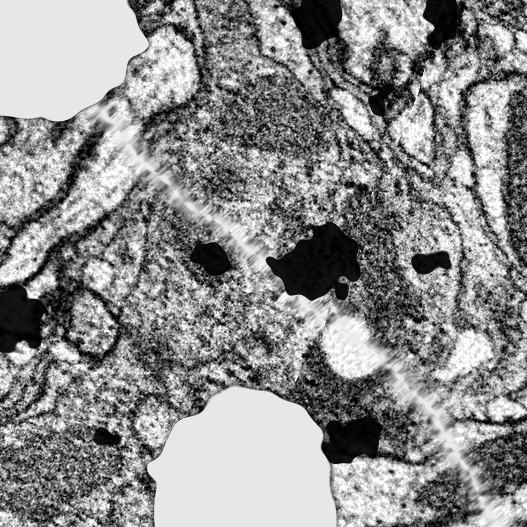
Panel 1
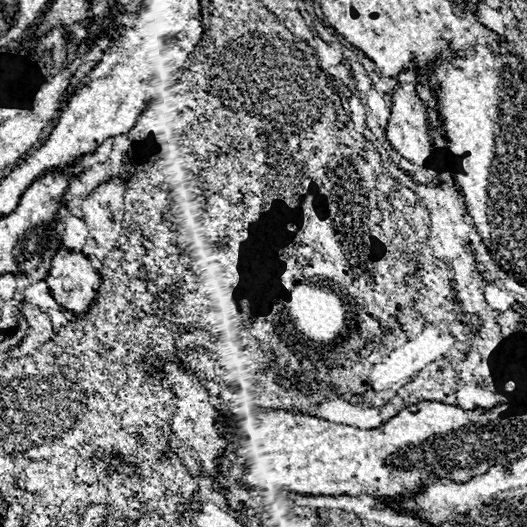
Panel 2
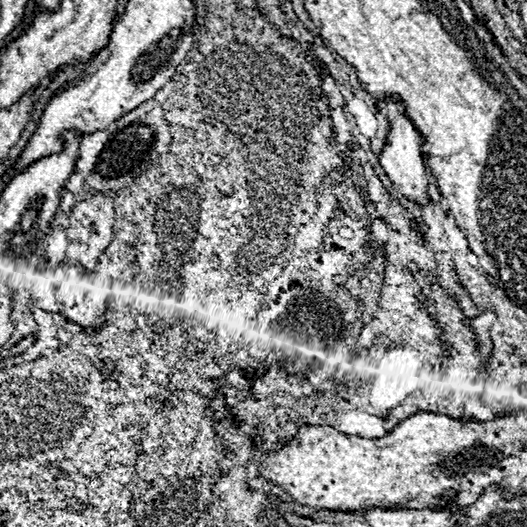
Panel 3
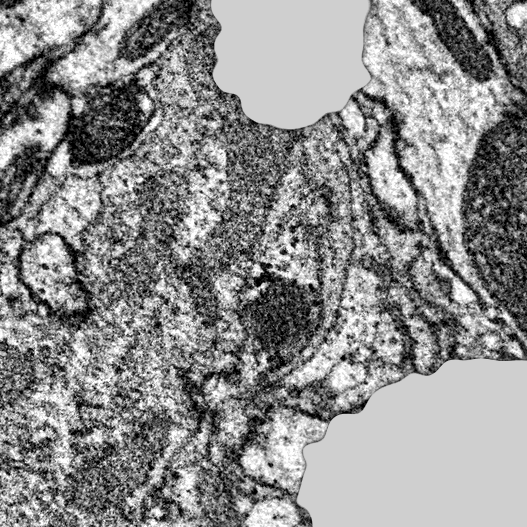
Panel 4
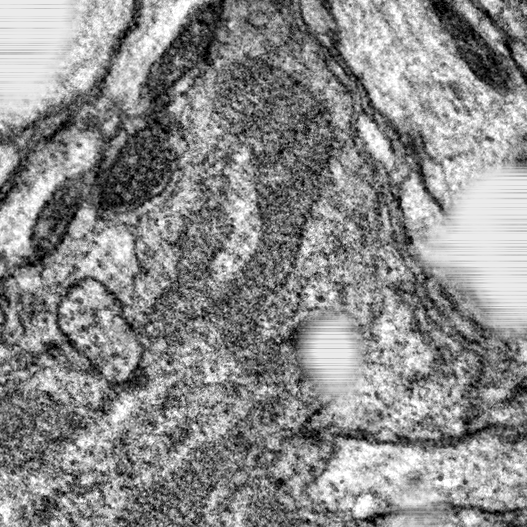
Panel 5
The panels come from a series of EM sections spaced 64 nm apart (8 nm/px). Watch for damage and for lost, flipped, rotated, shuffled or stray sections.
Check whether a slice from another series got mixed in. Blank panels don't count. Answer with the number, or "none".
none

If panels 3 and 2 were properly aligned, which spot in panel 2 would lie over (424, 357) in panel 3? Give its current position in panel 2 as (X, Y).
(435, 349)

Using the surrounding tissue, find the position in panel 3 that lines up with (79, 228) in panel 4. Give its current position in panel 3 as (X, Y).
(102, 256)

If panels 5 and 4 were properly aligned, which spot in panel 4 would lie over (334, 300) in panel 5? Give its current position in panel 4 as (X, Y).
(297, 273)

